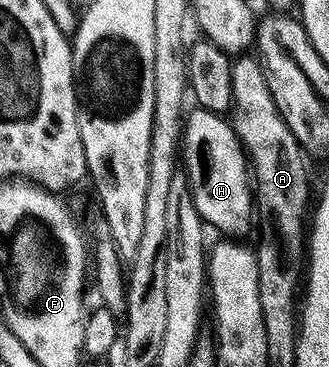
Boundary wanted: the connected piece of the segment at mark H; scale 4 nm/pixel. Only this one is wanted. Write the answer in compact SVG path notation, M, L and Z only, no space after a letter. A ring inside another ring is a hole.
M192 108L191 113L189 112L186 114L186 117L183 121L182 126L182 136L181 136L181 161L183 166L183 171L187 174L187 180L189 182L190 187L190 193L192 193L192 198L195 199L195 211L199 214L201 217L202 222L206 226L212 227L214 225L217 229L222 229L222 234L225 235L232 235L234 238L241 239L244 237L241 237L244 235L245 232L249 229L249 205L251 209L251 200L253 197L253 189L251 186L251 173L249 170L249 162L248 157L246 155L245 150L243 150L243 146L240 143L232 124L225 120L220 114L209 112L206 109L198 109L198 108Z

